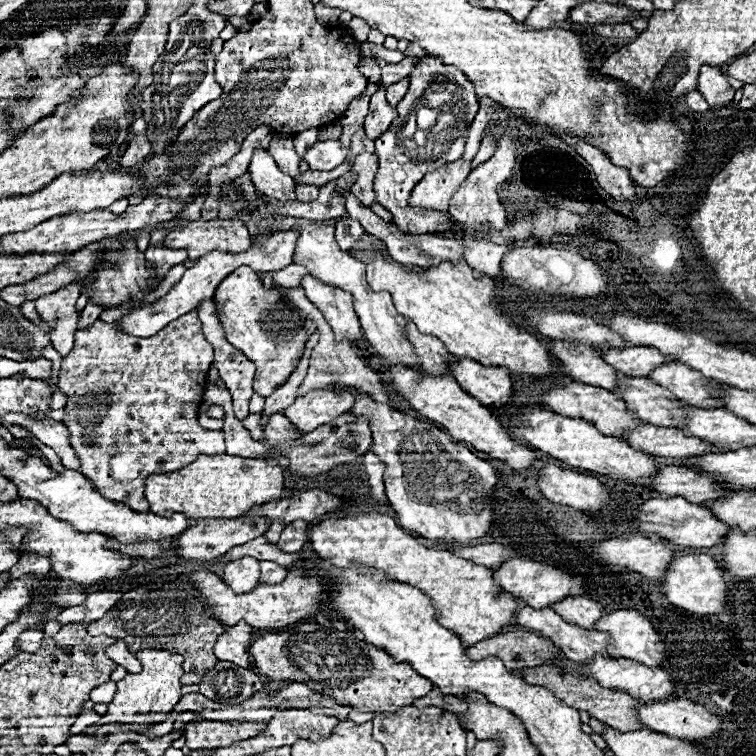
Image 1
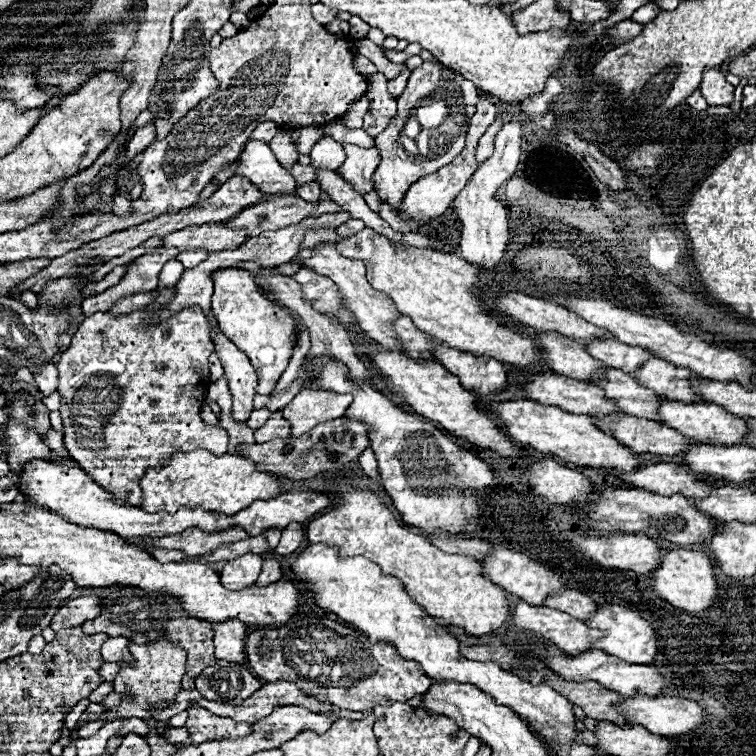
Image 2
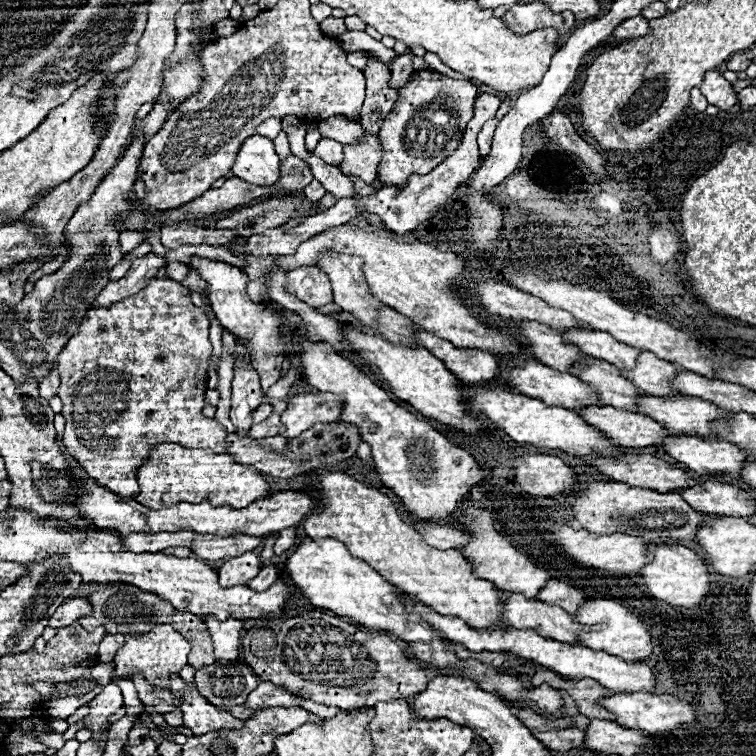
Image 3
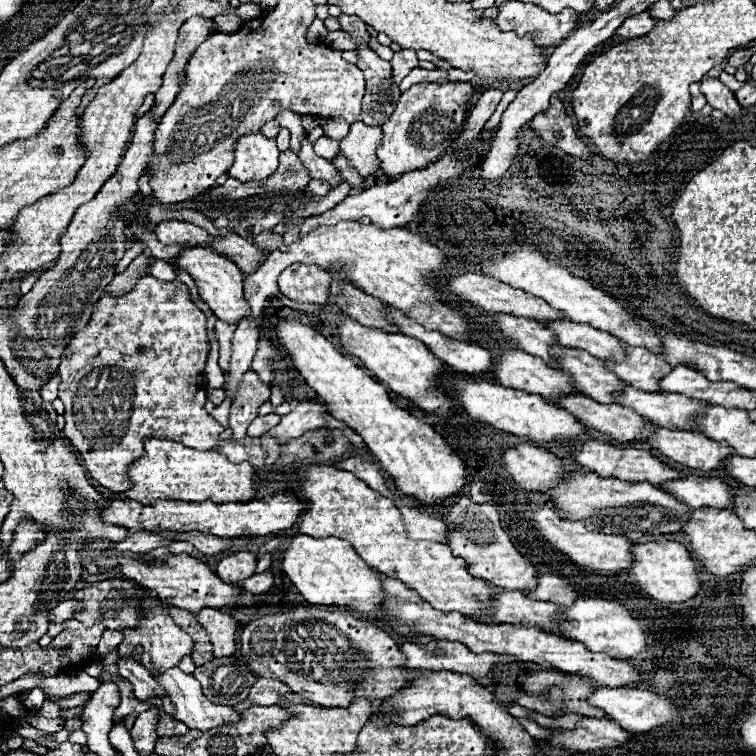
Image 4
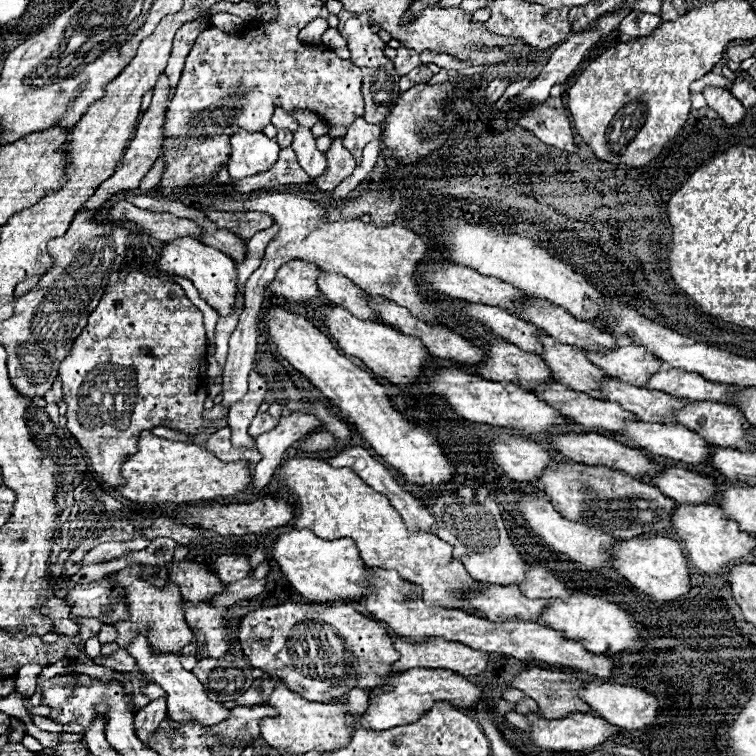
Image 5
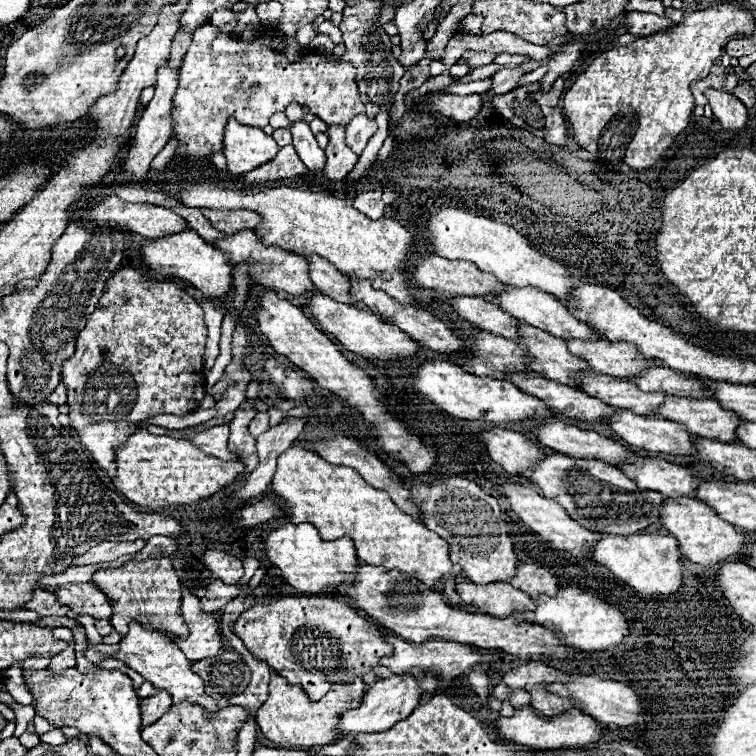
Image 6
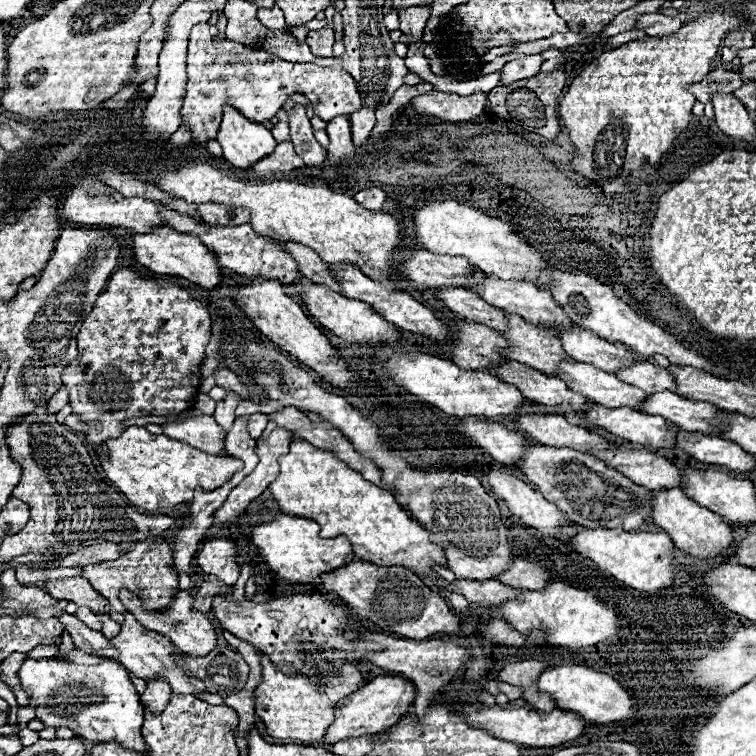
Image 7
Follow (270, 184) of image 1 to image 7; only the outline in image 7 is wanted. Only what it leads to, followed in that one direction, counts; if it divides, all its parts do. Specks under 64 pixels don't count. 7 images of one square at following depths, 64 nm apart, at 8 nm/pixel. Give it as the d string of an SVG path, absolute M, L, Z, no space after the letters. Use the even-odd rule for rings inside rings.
M226 104L222 114L222 124L216 134L222 146L224 158L234 168L250 168L256 160L268 156L276 146L272 132L264 124L256 124L236 112L234 106Z

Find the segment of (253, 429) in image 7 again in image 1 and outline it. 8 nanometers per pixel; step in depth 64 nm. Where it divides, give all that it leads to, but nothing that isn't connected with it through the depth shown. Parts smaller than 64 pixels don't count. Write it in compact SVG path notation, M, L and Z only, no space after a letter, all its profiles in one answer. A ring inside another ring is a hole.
M276 412L268 418L262 442L274 446L274 444L282 444L288 440L296 440L300 436L302 436L302 432L296 432L296 426L282 412Z

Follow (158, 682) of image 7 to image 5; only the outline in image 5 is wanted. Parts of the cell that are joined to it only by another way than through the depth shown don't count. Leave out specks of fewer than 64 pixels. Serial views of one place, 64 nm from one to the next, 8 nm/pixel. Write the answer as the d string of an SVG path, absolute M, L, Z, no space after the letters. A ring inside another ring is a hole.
M158 698L152 700L150 704L142 706L136 714L136 734L140 736L140 740L148 742L148 732L152 732L152 728L156 728L156 724L160 724L160 720L164 720L166 716L166 698Z

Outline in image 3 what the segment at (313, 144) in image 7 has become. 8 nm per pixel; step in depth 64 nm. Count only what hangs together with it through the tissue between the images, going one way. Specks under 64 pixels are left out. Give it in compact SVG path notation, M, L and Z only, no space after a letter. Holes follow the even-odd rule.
M312 152L308 154L308 166L310 166L314 178L318 182L322 182L324 188L328 192L332 192L334 196L338 196L338 198L356 196L356 192L352 188L352 182L340 172L338 166L332 166L332 164L326 164L324 160L318 160Z

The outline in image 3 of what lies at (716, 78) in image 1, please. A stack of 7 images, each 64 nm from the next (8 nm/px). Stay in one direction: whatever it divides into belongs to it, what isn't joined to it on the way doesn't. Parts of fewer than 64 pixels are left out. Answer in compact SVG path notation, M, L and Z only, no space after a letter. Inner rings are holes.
M708 70L706 72L706 76L700 84L700 92L706 96L708 104L712 104L720 110L730 110L738 104L730 82L718 70Z

